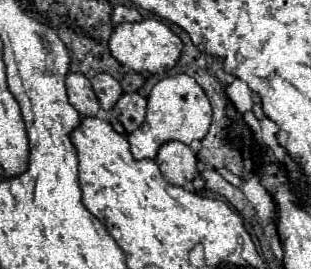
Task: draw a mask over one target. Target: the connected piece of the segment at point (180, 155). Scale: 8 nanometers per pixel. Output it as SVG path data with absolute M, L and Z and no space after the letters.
M181 142L163 144L157 152L155 162L159 164L163 178L175 186L185 186L187 182L193 182L193 178L199 174L195 152Z

